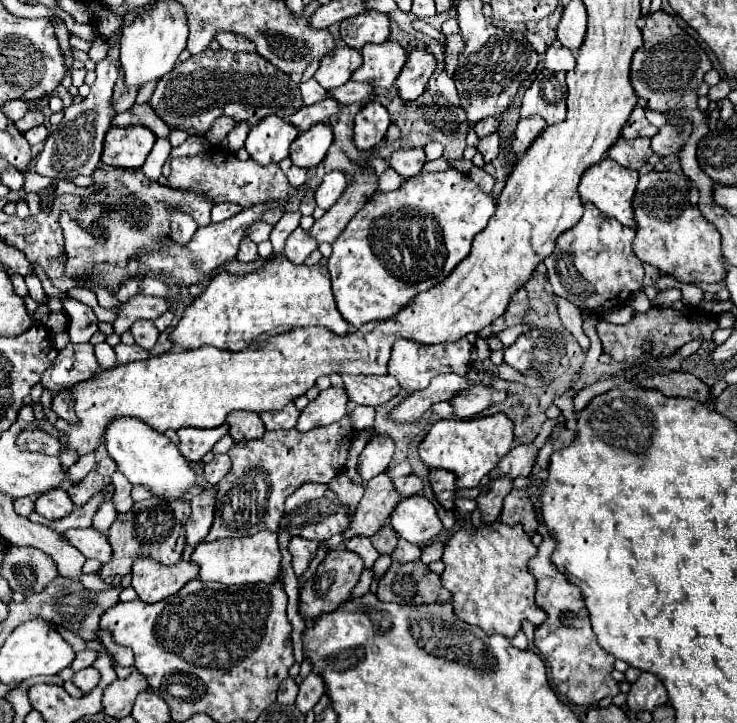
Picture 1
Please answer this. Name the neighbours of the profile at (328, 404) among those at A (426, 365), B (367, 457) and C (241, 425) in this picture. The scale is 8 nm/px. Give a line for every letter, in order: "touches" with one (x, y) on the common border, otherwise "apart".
A: apart
B: apart
C: apart

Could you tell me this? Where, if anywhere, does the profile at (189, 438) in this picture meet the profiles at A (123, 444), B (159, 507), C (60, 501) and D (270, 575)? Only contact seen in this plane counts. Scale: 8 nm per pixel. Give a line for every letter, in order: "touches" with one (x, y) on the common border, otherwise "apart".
A: touches (183, 455)
B: apart
C: apart
D: apart

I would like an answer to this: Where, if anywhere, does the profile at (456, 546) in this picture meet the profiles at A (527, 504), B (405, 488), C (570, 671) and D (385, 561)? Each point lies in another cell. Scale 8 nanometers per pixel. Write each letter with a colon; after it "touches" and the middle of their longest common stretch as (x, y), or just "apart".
A: touches (515, 525)
B: apart
C: touches (535, 588)
D: apart

